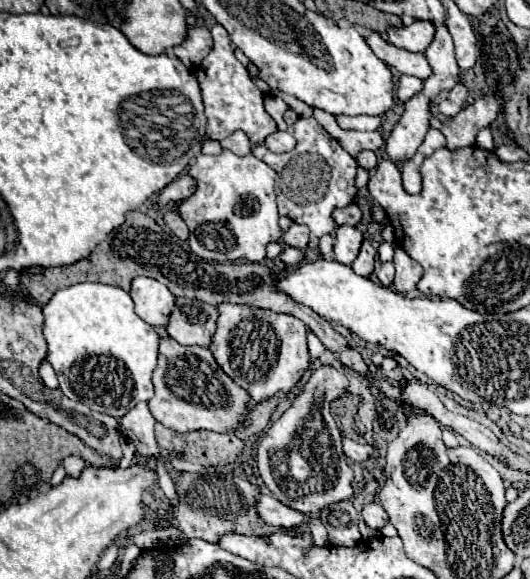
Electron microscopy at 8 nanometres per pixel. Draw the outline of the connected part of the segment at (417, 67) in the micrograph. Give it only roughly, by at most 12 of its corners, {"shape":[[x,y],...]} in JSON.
{"shape":[[375,31],[365,41],[383,63],[399,73],[427,79],[423,53],[399,49]]}

